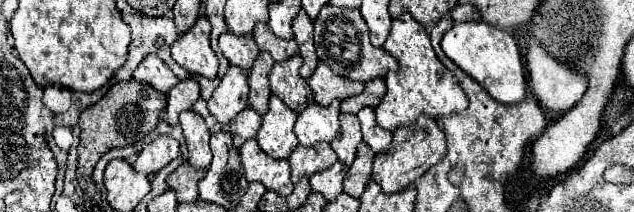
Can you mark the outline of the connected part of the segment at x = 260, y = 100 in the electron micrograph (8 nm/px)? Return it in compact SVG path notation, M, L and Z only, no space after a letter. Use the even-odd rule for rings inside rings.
M261 51L249 71L249 105L259 113L263 115L267 111L267 101L269 101L269 95L271 95L271 89L269 89L269 71L273 67L273 59L271 55L267 55L265 51Z

